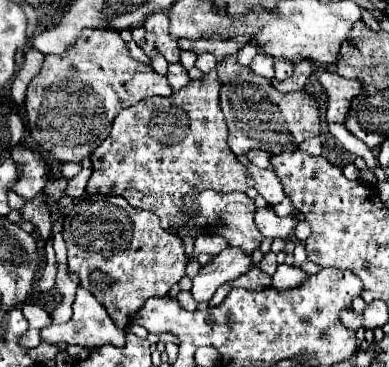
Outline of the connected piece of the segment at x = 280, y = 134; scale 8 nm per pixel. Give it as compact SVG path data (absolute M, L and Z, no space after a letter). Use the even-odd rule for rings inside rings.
M245 36L233 40L179 40L181 50L195 54L209 52L221 62L229 62L219 70L219 106L225 114L229 128L229 148L235 156L247 154L249 150L267 150L271 154L281 154L285 150L295 150L303 140L319 136L319 104L307 92L279 92L271 80L261 78L251 72L251 68L239 66L235 54L247 42Z

